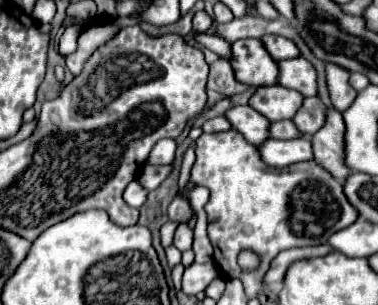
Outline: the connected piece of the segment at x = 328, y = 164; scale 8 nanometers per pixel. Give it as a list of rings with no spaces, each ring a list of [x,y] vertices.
[[[327,108],[325,126],[311,136],[315,160],[325,170],[329,170],[339,182],[343,182],[349,176],[349,168],[343,164],[343,156],[345,156],[343,134],[345,134],[343,116],[337,110]]]

